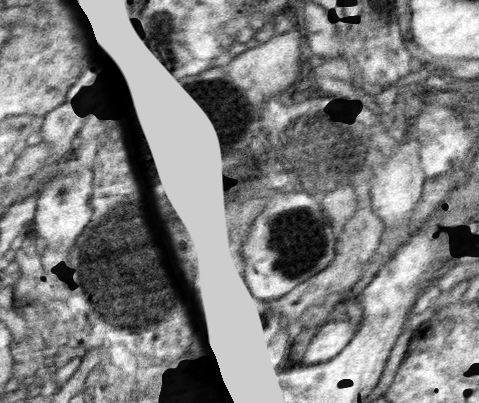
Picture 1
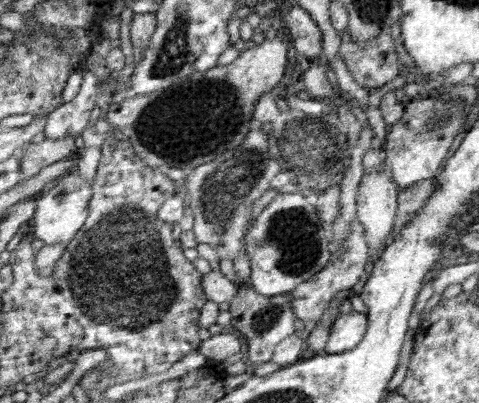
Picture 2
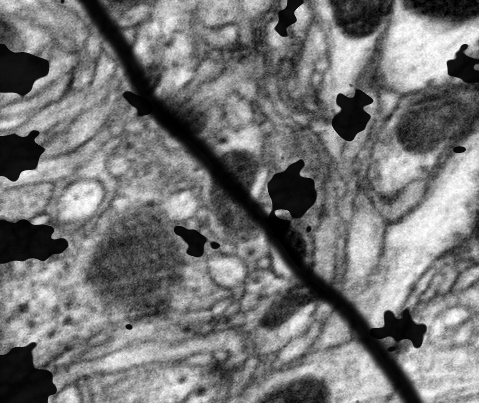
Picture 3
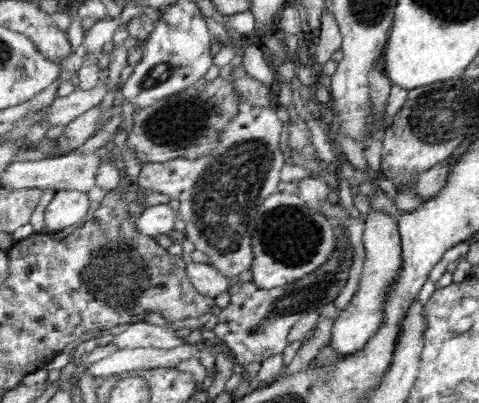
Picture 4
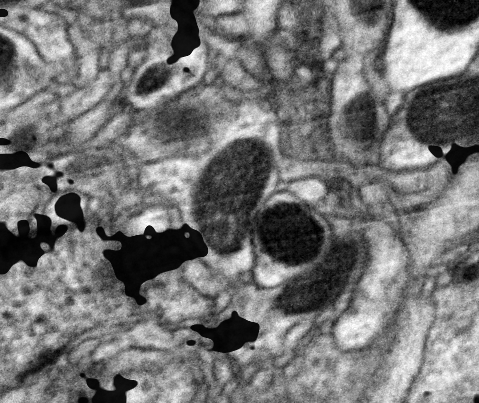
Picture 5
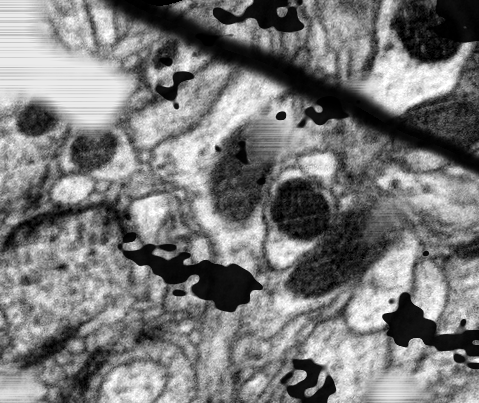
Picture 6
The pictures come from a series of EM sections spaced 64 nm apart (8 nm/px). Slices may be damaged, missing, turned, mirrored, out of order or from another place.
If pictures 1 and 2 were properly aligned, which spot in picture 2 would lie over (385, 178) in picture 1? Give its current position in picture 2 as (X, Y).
(365, 185)

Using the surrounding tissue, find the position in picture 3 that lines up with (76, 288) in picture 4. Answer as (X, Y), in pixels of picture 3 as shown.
(93, 277)

